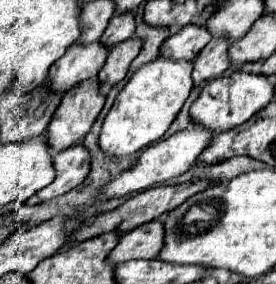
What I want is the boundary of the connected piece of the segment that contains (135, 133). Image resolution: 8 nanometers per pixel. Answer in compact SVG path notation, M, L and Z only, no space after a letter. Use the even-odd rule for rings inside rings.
M157 58L145 66L141 66L133 78L125 84L125 88L119 92L115 104L107 112L99 146L101 152L107 156L129 156L137 150L143 150L145 146L157 142L163 138L179 110L183 108L185 100L189 98L193 90L191 80L191 62L175 62L167 58Z

